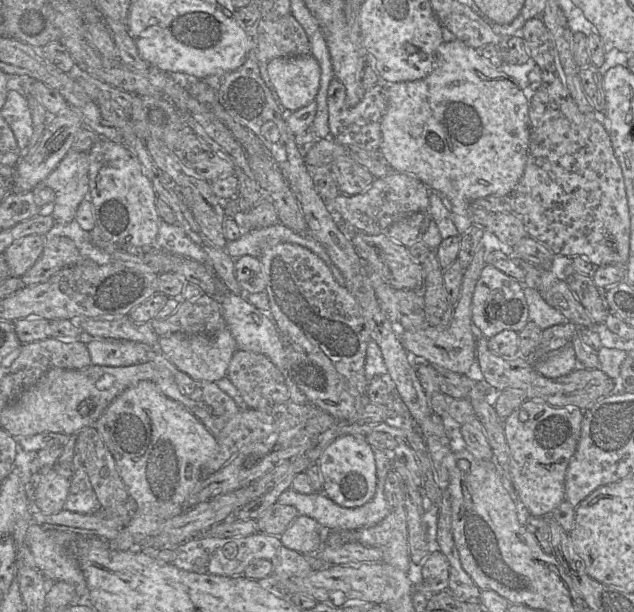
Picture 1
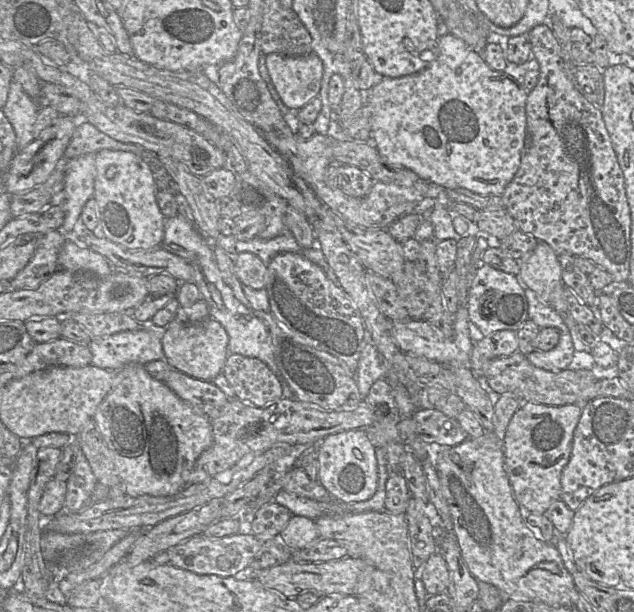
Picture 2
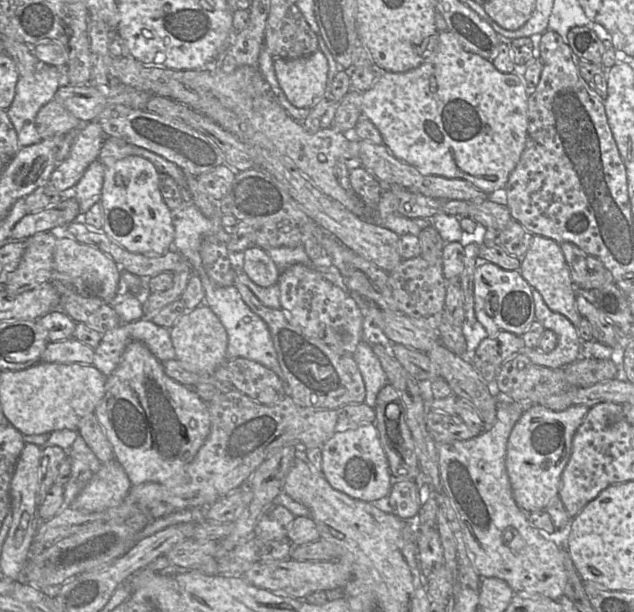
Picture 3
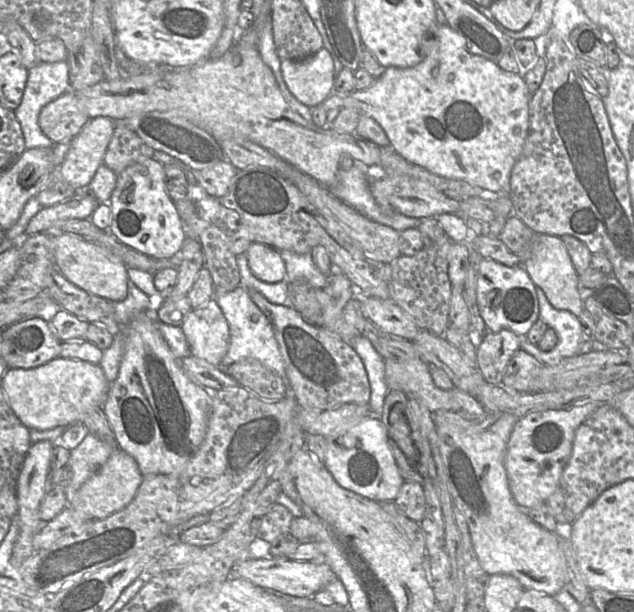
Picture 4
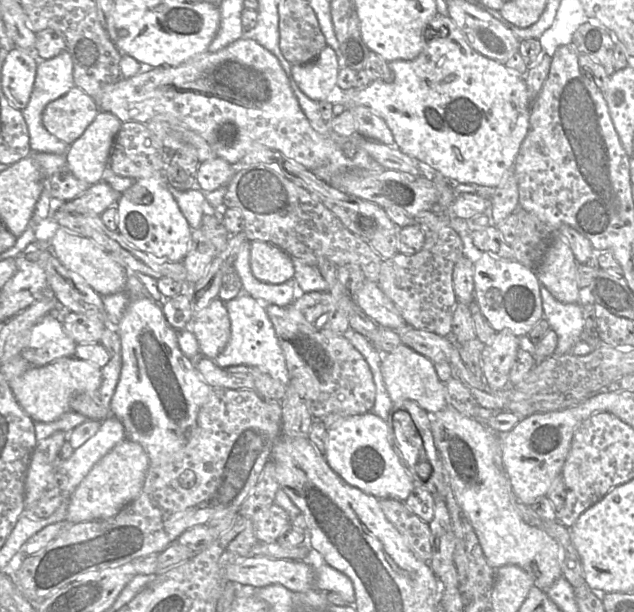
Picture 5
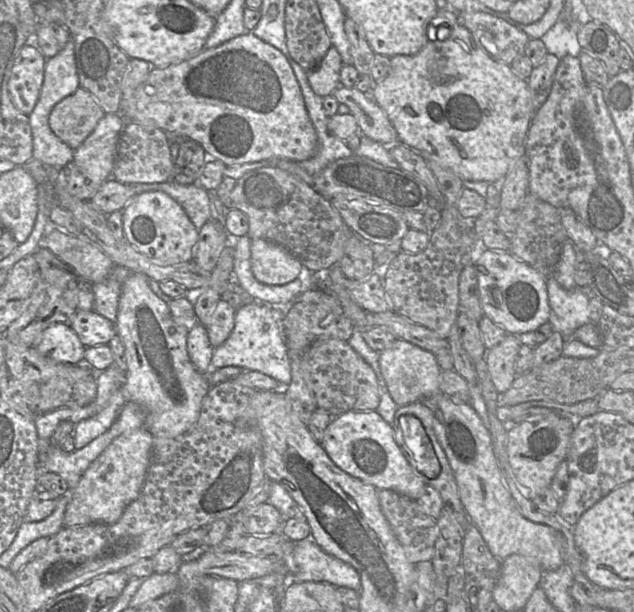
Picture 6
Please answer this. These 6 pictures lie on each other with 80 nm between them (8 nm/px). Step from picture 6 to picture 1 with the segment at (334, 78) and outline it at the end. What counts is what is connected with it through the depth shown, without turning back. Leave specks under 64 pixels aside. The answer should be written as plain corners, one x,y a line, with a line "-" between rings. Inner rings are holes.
313,55
273,58
267,73
281,104
291,112
315,100
321,70

